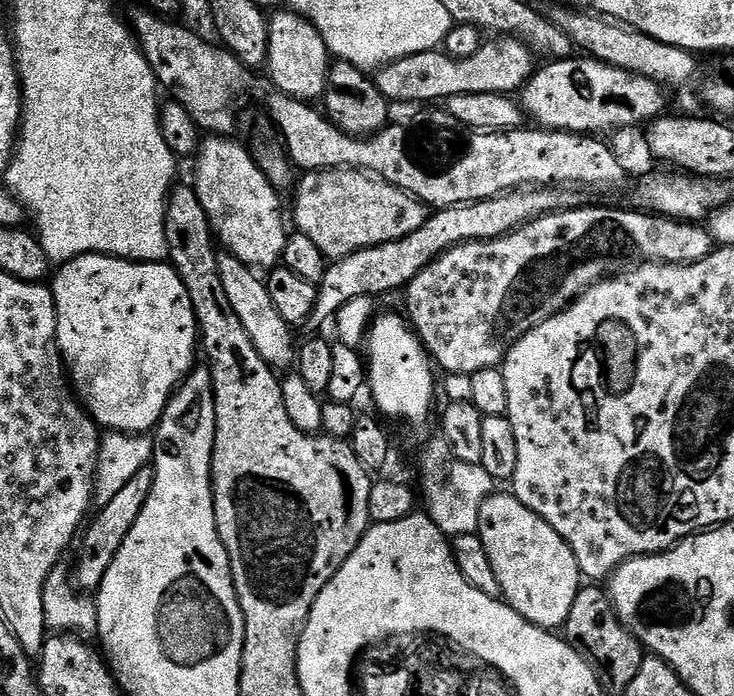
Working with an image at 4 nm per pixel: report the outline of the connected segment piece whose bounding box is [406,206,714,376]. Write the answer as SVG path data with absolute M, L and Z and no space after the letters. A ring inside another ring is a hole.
M570 208L493 240L454 246L408 283L411 327L445 373L473 376L478 370L500 368L514 342L554 318L595 284L638 264L693 264L714 251L707 227L639 211Z

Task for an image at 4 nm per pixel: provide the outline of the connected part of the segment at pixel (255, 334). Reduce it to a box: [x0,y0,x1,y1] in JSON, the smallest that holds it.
[217,251,298,372]

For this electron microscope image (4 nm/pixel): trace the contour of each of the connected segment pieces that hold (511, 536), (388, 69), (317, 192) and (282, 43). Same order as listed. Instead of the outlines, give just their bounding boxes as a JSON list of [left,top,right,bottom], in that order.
[[478,491,582,630],[375,36,534,104],[295,168,430,261],[266,10,330,102]]

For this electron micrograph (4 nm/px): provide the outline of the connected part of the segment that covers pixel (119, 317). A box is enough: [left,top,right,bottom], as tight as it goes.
[50,252,198,434]

